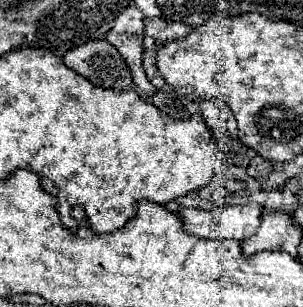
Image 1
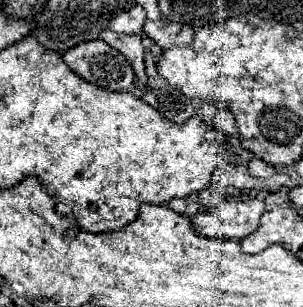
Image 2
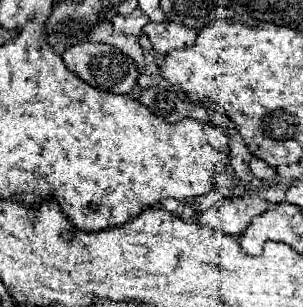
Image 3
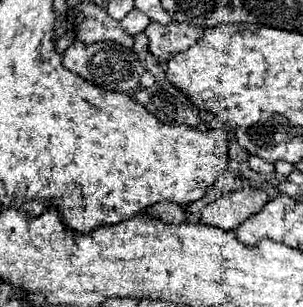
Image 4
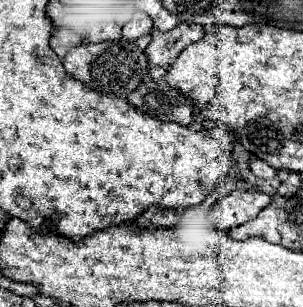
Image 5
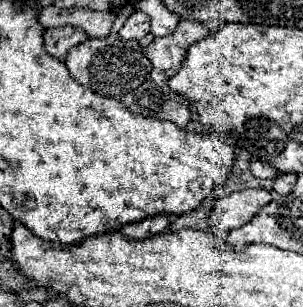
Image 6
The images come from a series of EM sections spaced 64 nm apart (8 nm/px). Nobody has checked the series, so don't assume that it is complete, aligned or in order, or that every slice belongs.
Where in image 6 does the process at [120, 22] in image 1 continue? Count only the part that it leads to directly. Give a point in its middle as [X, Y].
[137, 27]

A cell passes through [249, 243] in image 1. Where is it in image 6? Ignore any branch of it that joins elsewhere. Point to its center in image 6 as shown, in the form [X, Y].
[297, 224]

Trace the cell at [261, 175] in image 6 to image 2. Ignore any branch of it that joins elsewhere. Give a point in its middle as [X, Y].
[258, 168]

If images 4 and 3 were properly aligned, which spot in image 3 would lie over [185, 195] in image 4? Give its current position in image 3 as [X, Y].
[186, 194]

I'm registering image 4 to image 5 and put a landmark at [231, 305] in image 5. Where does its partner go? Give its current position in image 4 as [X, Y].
[235, 306]

